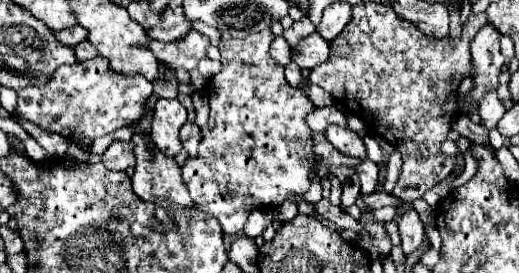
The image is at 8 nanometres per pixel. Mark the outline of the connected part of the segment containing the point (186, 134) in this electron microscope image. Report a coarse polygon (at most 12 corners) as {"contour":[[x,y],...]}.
{"contour":[[186,122],[180,130],[182,146],[194,158],[198,156],[200,128]]}

